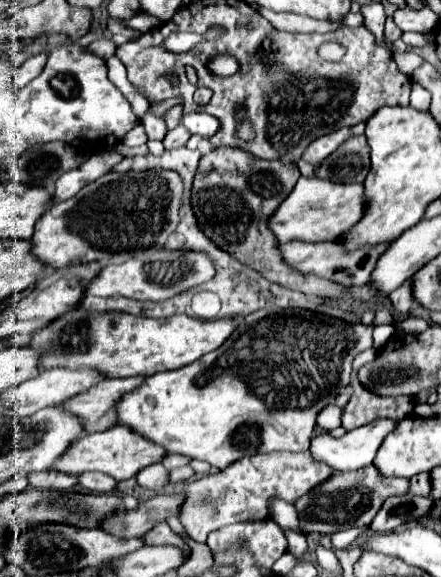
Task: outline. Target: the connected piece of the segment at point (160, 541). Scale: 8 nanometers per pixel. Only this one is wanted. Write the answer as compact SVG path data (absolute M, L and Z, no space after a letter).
M167 522L157 524L153 530L143 534L143 538L147 546L181 546L181 550L185 550L185 560L191 558L191 546L179 534L175 534Z

